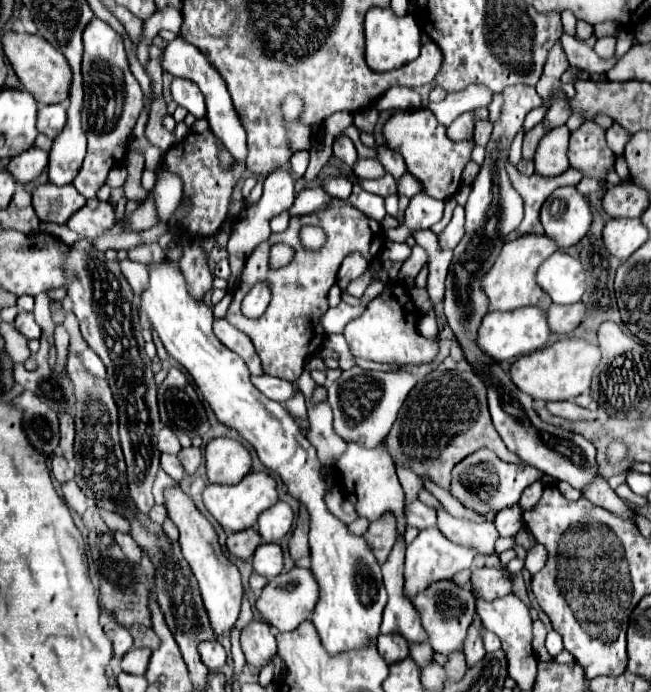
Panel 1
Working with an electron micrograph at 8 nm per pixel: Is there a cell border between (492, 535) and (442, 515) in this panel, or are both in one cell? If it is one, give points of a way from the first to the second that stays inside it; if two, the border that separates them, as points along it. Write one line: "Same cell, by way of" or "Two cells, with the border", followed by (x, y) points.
Same cell, by way of (488, 537)

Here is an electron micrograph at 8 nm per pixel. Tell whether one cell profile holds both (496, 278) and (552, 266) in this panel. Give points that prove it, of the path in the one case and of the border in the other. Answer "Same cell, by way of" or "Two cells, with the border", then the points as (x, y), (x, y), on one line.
Two cells, with the border (552, 304), (552, 299), (541, 289), (540, 285), (537, 285), (535, 277), (541, 263), (558, 250)

